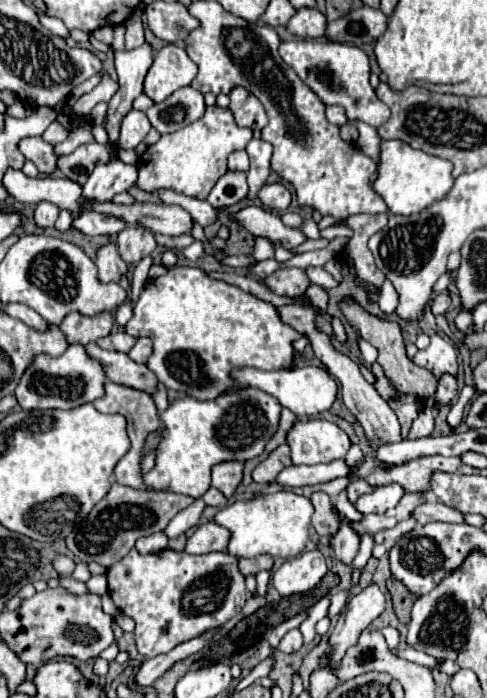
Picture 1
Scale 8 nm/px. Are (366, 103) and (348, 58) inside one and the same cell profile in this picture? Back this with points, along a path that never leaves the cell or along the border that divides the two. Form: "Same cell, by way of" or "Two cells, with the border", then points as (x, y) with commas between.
Same cell, by way of (347, 80)

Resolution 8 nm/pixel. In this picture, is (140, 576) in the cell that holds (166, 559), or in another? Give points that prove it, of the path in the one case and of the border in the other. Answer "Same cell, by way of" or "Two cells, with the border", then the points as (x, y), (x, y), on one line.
Same cell, by way of (154, 569)

